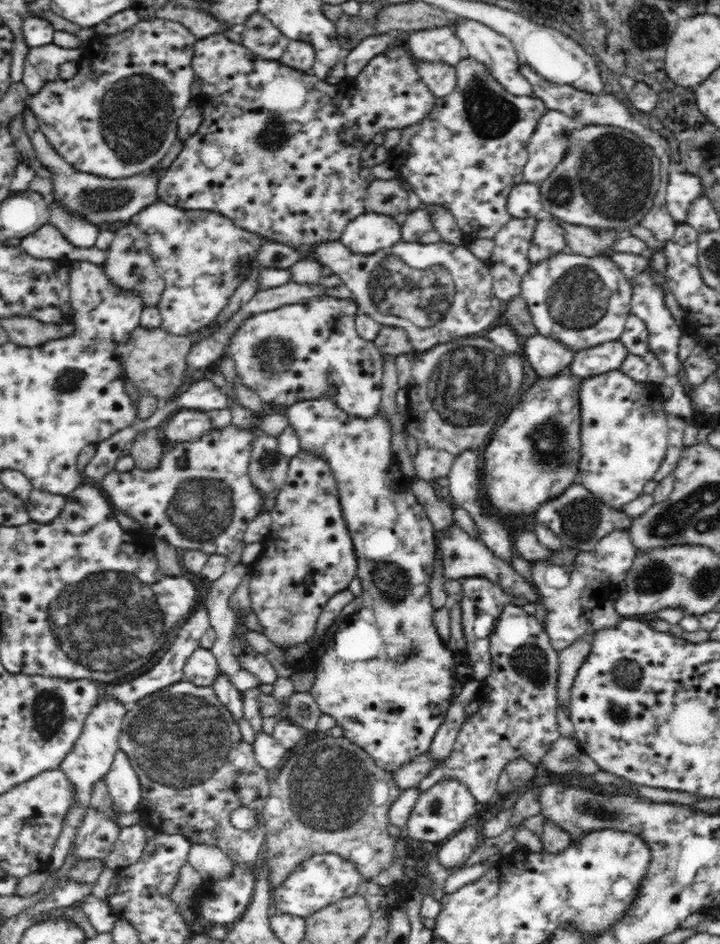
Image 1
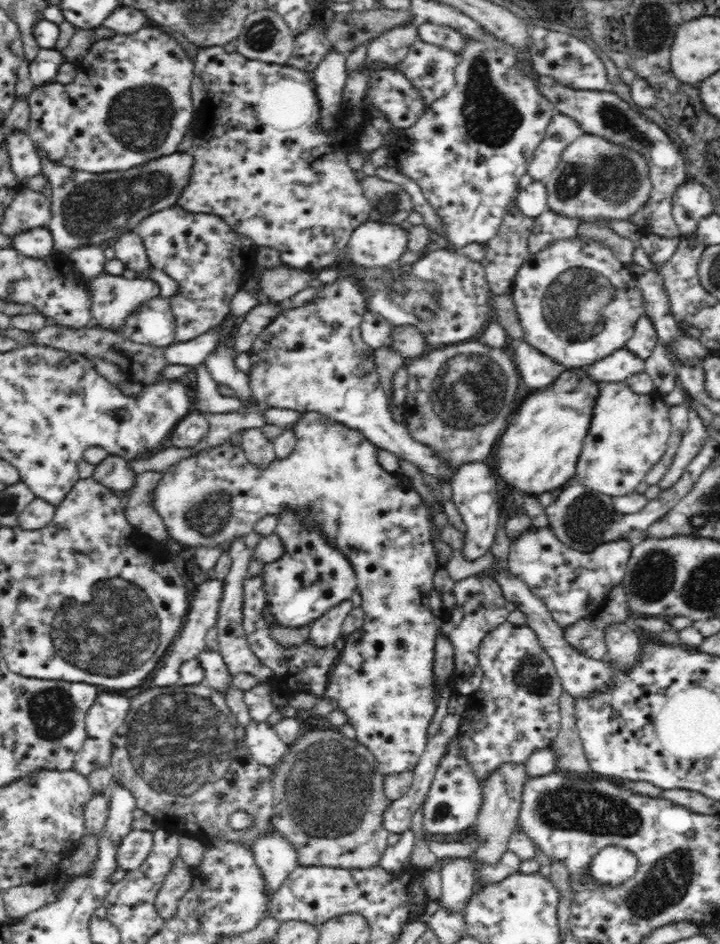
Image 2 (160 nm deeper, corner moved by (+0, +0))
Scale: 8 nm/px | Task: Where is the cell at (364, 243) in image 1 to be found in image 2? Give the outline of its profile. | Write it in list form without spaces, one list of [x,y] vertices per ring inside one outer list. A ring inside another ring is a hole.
[[[364,221],[352,232],[344,258],[361,267],[389,269],[407,251],[408,241],[407,232],[400,225]]]

